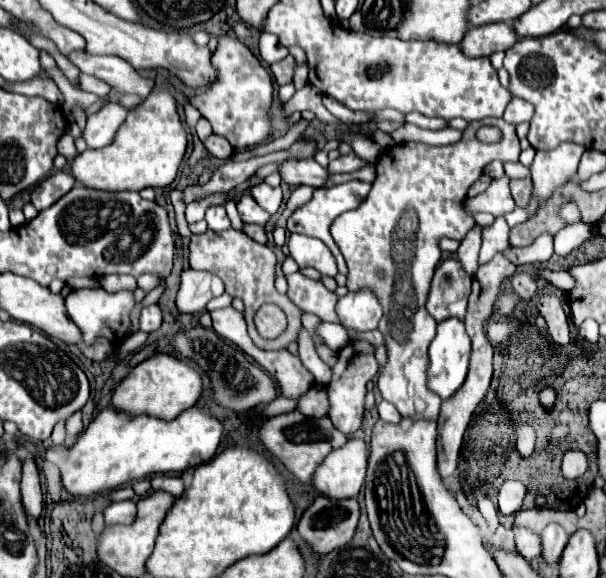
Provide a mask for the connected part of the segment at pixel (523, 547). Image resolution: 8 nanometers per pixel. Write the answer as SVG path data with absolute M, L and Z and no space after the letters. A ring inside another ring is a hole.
M520 530L520 532L514 532L514 538L516 538L518 552L526 560L534 560L540 556L540 536L538 534L528 532L528 530Z

